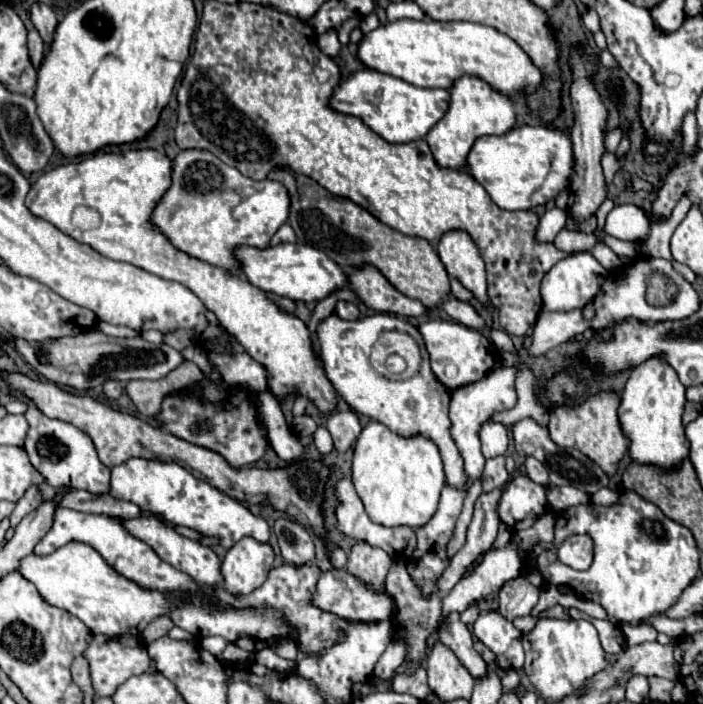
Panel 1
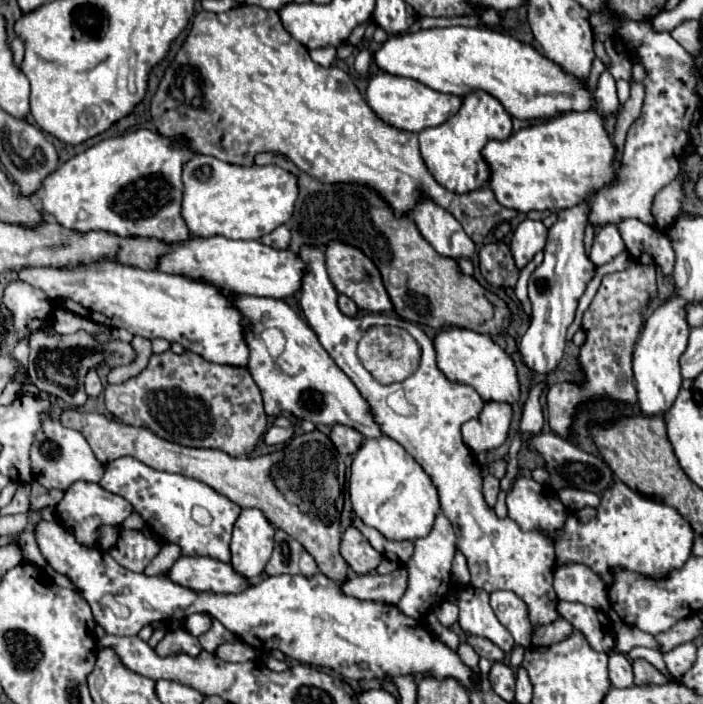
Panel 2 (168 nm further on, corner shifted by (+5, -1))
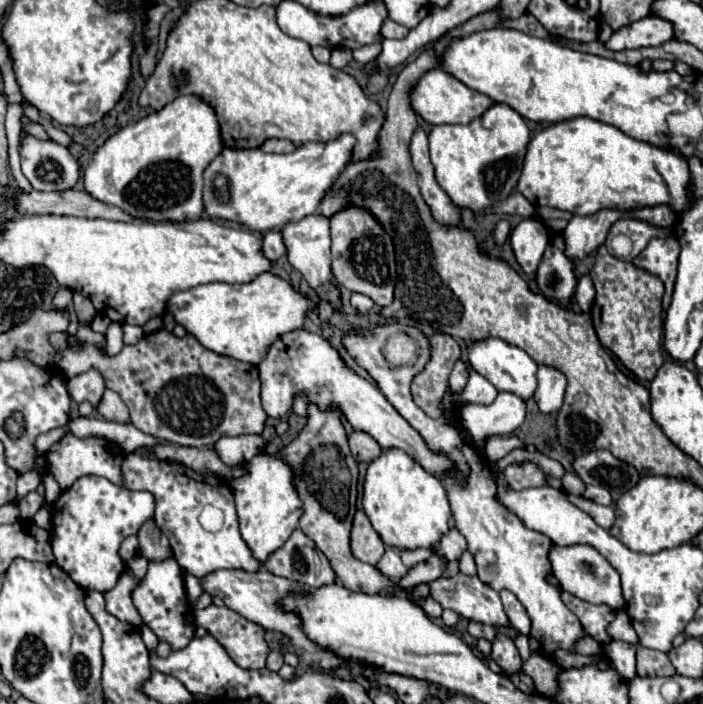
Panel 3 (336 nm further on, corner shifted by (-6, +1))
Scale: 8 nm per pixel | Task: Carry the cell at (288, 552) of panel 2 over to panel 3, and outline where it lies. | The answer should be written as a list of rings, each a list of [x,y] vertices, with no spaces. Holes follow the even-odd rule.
[[[298,528],[292,532],[288,542],[266,560],[264,566],[272,574],[294,580],[310,590],[324,584],[332,584],[336,580],[328,558]]]

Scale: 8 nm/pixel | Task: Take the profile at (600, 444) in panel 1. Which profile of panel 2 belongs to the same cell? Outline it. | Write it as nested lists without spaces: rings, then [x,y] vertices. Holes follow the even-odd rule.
[[[631,262],[625,270],[613,272],[603,276],[603,282],[583,314],[583,330],[585,330],[585,344],[579,352],[579,364],[585,374],[585,384],[579,386],[575,382],[561,382],[553,384],[547,394],[549,406],[549,424],[555,434],[567,438],[567,428],[571,426],[575,408],[591,398],[609,396],[617,402],[633,406],[637,402],[637,388],[631,370],[633,348],[639,338],[639,330],[643,326],[643,312],[647,304],[657,296],[657,272],[653,266],[643,266]]]

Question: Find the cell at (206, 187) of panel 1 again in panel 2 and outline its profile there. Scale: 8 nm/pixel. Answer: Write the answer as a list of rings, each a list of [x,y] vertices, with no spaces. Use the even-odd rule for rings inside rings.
[[[195,156],[189,160],[183,168],[183,218],[189,224],[189,230],[193,236],[229,236],[229,238],[247,238],[247,240],[259,240],[261,236],[273,232],[279,224],[285,224],[295,210],[295,200],[299,194],[297,188],[297,178],[275,166],[237,166],[237,164],[227,164],[221,162],[213,156]]]

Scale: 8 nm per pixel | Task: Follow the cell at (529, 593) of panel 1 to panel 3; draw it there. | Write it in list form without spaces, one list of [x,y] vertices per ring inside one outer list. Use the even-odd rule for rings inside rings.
[[[500,590],[500,598],[504,604],[504,610],[510,618],[510,624],[514,630],[518,630],[520,634],[528,636],[530,634],[530,616],[526,612],[526,608],[520,604],[520,600],[510,592],[510,590]]]

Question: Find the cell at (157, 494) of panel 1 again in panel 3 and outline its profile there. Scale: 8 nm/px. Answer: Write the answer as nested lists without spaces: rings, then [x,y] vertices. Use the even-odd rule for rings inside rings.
[[[132,452],[126,454],[122,462],[122,482],[128,490],[148,490],[156,498],[154,522],[156,526],[160,526],[162,534],[168,536],[172,554],[180,562],[180,568],[184,572],[202,578],[204,574],[220,568],[238,568],[246,572],[260,570],[262,564],[256,562],[250,548],[240,538],[232,488],[226,480],[220,482],[218,476],[200,476],[182,464],[164,462],[152,456],[144,456],[140,452]],[[206,504],[222,508],[226,520],[220,532],[208,532],[198,522],[198,514]]]

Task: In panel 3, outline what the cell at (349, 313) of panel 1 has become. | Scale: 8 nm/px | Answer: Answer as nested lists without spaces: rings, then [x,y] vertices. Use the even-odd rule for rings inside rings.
[[[352,294],[350,302],[352,302],[352,306],[354,306],[358,312],[368,312],[368,310],[374,306],[374,302],[372,302],[368,296],[364,296],[364,294]]]

